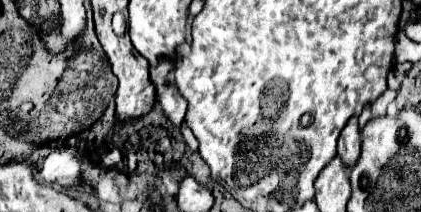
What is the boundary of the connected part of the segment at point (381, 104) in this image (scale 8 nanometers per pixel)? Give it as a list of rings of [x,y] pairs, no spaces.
[[[387,89],[373,105],[371,105],[371,119],[375,119],[375,117],[379,117],[379,115],[385,115],[385,109],[387,109],[387,105],[391,103],[391,101],[395,101],[395,91],[391,91],[391,89]]]

